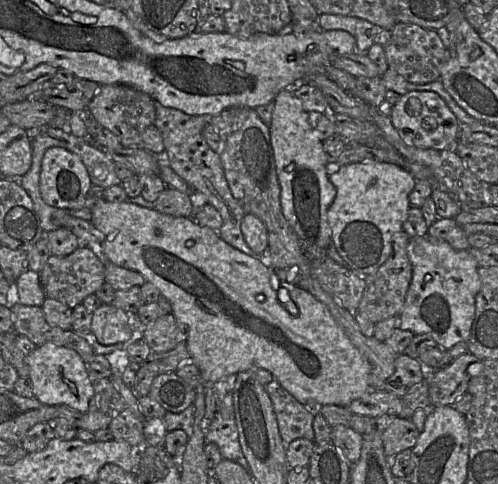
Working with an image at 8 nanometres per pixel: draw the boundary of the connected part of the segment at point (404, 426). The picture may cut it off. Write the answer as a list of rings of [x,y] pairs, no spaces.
[[[390,418],[382,433],[386,456],[391,458],[406,449],[412,449],[417,443],[420,433],[411,419]]]

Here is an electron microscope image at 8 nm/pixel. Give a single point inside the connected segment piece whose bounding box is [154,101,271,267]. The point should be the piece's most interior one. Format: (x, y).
(186, 151)

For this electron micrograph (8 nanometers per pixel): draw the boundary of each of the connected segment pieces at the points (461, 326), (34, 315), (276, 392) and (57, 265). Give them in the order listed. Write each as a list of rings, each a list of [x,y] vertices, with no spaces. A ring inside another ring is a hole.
[[[429,235],[411,237],[407,246],[407,254],[412,265],[412,279],[409,288],[406,293],[405,302],[403,309],[399,315],[400,328],[402,330],[409,330],[415,334],[426,334],[429,335],[436,343],[437,347],[442,349],[450,349],[455,344],[460,342],[466,342],[470,336],[472,324],[475,317],[475,301],[476,295],[478,294],[481,287],[481,280],[478,275],[478,263],[474,256],[469,253],[468,250],[455,250],[446,241],[431,237]]]
[[[12,300],[8,305],[13,314],[14,331],[29,338],[37,346],[52,342],[75,350],[85,364],[89,364],[96,354],[90,344],[90,338],[84,337],[71,330],[64,330],[57,326],[50,326],[42,308],[27,306]]]
[[[275,378],[265,385],[265,389],[272,401],[280,436],[286,446],[297,438],[314,441],[314,414],[321,413],[322,406],[308,409]]]
[[[78,247],[66,256],[50,255],[40,274],[40,283],[48,298],[55,299],[73,309],[85,297],[95,293],[105,282],[105,263],[88,247]]]

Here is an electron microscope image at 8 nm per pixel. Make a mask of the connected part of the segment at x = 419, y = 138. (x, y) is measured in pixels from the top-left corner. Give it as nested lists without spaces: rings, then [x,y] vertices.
[[[412,91],[400,95],[387,112],[402,140],[410,146],[421,149],[454,150],[459,141],[461,124],[445,101],[435,92]]]

